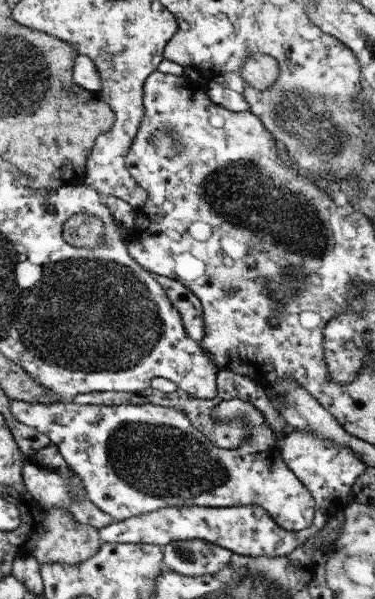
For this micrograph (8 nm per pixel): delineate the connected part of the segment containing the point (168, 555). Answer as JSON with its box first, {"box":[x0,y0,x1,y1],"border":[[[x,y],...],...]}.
{"box":[162,539,235,577],"border":[[[203,539],[173,541],[162,548],[166,569],[189,577],[217,574],[235,554],[225,546]]]}

